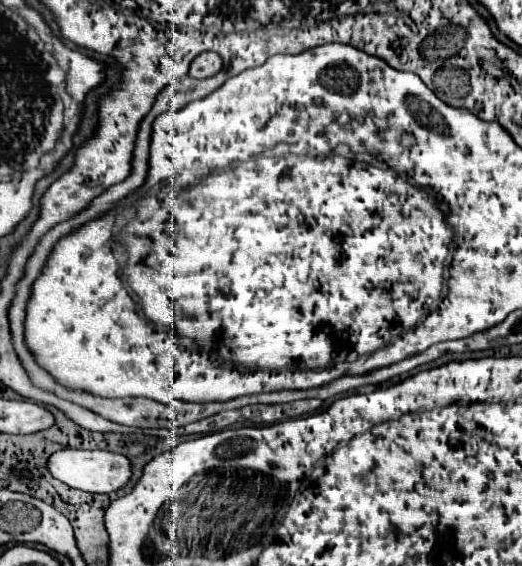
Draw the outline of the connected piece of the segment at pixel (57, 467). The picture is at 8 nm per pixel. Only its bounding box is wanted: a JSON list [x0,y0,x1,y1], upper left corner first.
[47,449,131,493]

